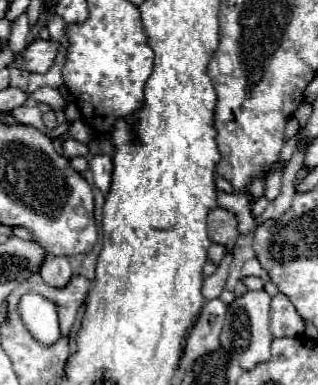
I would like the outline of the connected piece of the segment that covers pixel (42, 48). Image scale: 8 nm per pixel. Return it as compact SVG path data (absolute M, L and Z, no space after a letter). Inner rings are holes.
M38 38L16 56L16 68L26 72L46 72L54 60L56 48L58 46L52 44L50 40Z

